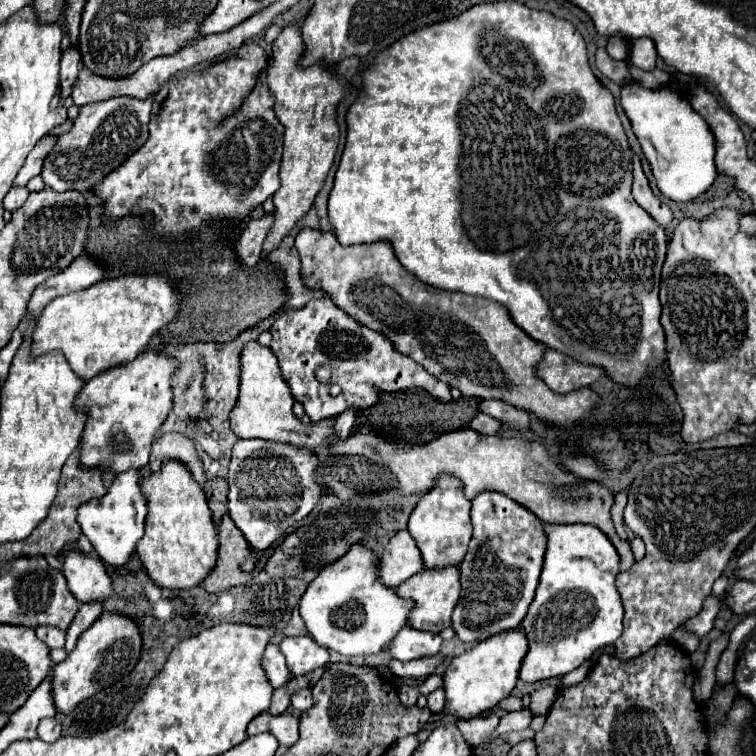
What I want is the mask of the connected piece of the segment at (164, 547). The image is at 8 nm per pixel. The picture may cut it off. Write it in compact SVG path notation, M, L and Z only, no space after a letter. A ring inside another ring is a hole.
M166 460L162 472L144 478L142 490L150 508L146 516L146 532L136 546L136 552L150 580L168 590L200 586L214 570L220 546L204 490L192 480L192 474L182 464L176 464L176 460Z

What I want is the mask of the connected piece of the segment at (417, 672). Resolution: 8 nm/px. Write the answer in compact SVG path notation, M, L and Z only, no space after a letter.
M442 654L436 656L428 656L428 658L418 658L418 660L408 660L408 662L400 662L400 660L392 660L388 664L388 668L402 678L418 678L418 680L426 680L434 668L442 662Z

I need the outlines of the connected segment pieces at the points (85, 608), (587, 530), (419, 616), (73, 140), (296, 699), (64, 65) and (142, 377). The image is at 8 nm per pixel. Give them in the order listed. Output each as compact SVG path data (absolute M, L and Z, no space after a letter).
M86 602L86 604L82 604L82 608L78 610L78 614L74 616L72 624L66 630L66 646L64 646L66 652L74 650L80 634L84 630L88 630L100 614L102 614L102 602Z
M544 524L548 536L548 548L544 556L544 570L536 596L528 608L522 628L528 636L528 656L520 668L520 680L538 682L552 676L564 676L576 670L596 650L614 644L622 634L624 608L616 588L616 576L620 574L620 556L608 536L590 524Z
M458 566L422 570L412 578L408 578L404 584L400 584L396 592L416 602L416 608L412 610L412 616L410 616L412 628L418 628L418 630L432 628L430 632L440 632L452 624L452 612L456 608L456 602L460 600L460 570Z
M154 94L144 100L132 96L118 96L104 102L82 106L80 114L74 120L74 128L58 138L56 148L44 160L44 168L40 174L44 184L58 192L64 190L90 192L128 156L132 156L140 146L144 146L148 138L152 104Z
M302 688L292 696L292 708L298 712L304 712L312 706L312 692L310 688Z
M68 46L68 50L62 52L62 62L60 62L62 98L66 98L70 94L70 86L76 82L80 70L82 70L82 54L76 46Z
M148 346L144 352L140 352L132 362L122 366L112 366L98 374L96 378L88 380L78 396L78 408L88 408L88 422L82 434L82 464L88 468L100 466L102 472L110 470L112 474L124 472L128 468L144 468L148 464L150 446L172 412L172 380L176 370L180 368L180 360L172 358L164 346Z

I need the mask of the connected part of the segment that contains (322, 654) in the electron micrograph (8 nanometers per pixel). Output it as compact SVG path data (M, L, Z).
M286 636L280 642L280 650L288 660L288 668L292 668L294 676L310 672L314 668L322 668L330 662L328 648L320 648L312 636Z

